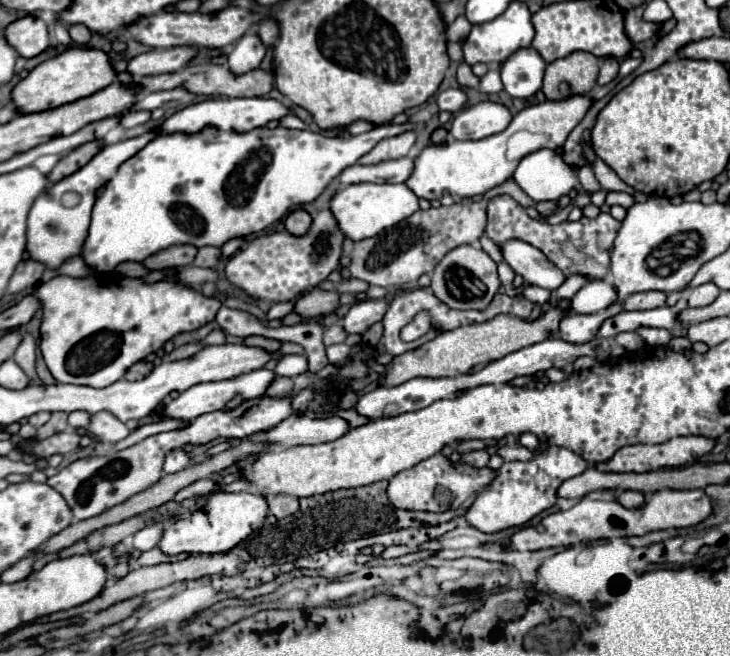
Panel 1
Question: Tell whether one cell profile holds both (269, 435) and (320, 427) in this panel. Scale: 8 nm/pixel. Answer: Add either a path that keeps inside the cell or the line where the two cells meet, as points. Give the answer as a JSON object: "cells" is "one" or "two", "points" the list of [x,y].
{"cells":"one","points":[[295,432]]}

